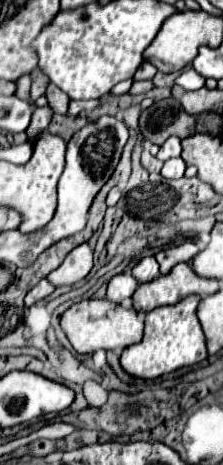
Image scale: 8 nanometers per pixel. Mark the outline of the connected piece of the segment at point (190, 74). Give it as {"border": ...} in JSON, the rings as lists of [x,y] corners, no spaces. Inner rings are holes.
{"border":[[[189,67],[189,69],[185,69],[177,79],[175,79],[175,83],[179,83],[183,89],[187,89],[187,91],[195,91],[195,89],[201,89],[203,85],[205,85],[205,77],[201,77],[193,67]]]}

